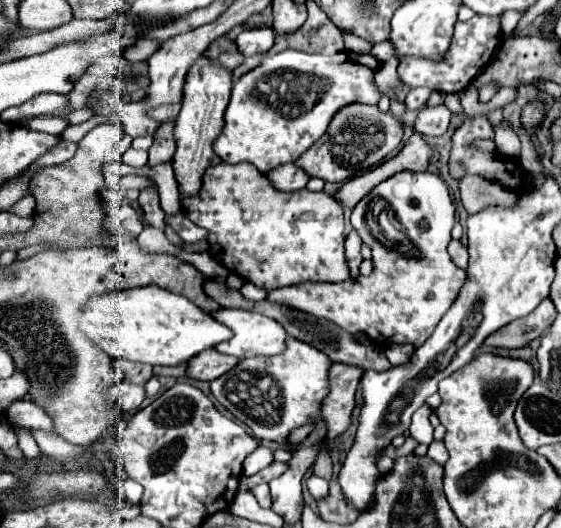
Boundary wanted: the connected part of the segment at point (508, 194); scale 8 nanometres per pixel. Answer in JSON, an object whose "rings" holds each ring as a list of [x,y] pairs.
{"rings":[[[467,175],[459,179],[461,205],[467,213],[477,213],[487,205],[505,205],[511,207],[517,201],[517,195],[501,185],[495,185],[477,175]]]}

